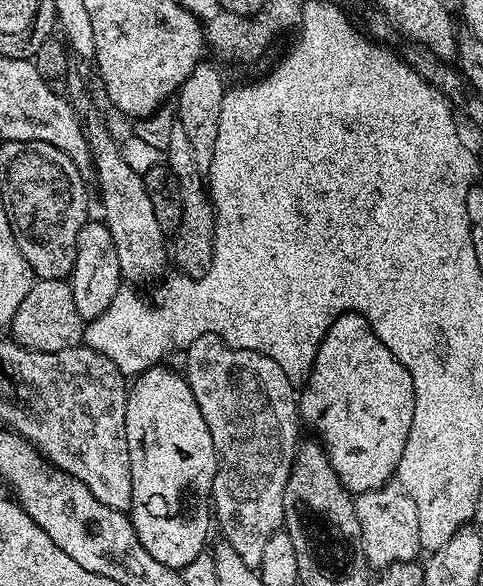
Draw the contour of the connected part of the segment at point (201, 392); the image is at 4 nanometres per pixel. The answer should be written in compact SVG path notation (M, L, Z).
M214 334L199 336L184 351L183 373L189 381L191 392L211 428L211 440L217 449L217 471L213 477L211 510L221 518L233 518L229 522L228 545L239 552L239 560L251 568L260 567L263 548L267 540L278 533L285 524L283 494L291 476L293 461L297 455L299 437L299 398L295 388L287 380L283 368L271 356L263 356L250 350L236 350Z

